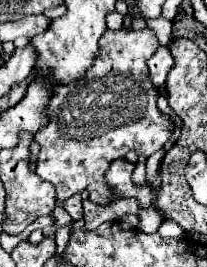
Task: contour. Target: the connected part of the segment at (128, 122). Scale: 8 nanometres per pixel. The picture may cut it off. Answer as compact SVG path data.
M150 28L146 30L106 30L104 36L100 38L100 50L98 56L94 58L96 62L92 68L78 80L68 82L68 84L54 84L52 86L52 96L46 106L48 114L48 124L42 126L36 134L34 140L40 144L40 156L38 156L38 166L36 174L50 182L56 188L56 198L62 202L70 198L72 194L82 194L84 190L90 194L90 200L100 206L108 206L114 200L118 200L116 192L106 184L106 170L116 158L124 158L130 150L142 156L152 156L158 152L172 136L172 122L160 114L156 100L158 100L158 88L152 84L146 60L156 52L158 40Z

